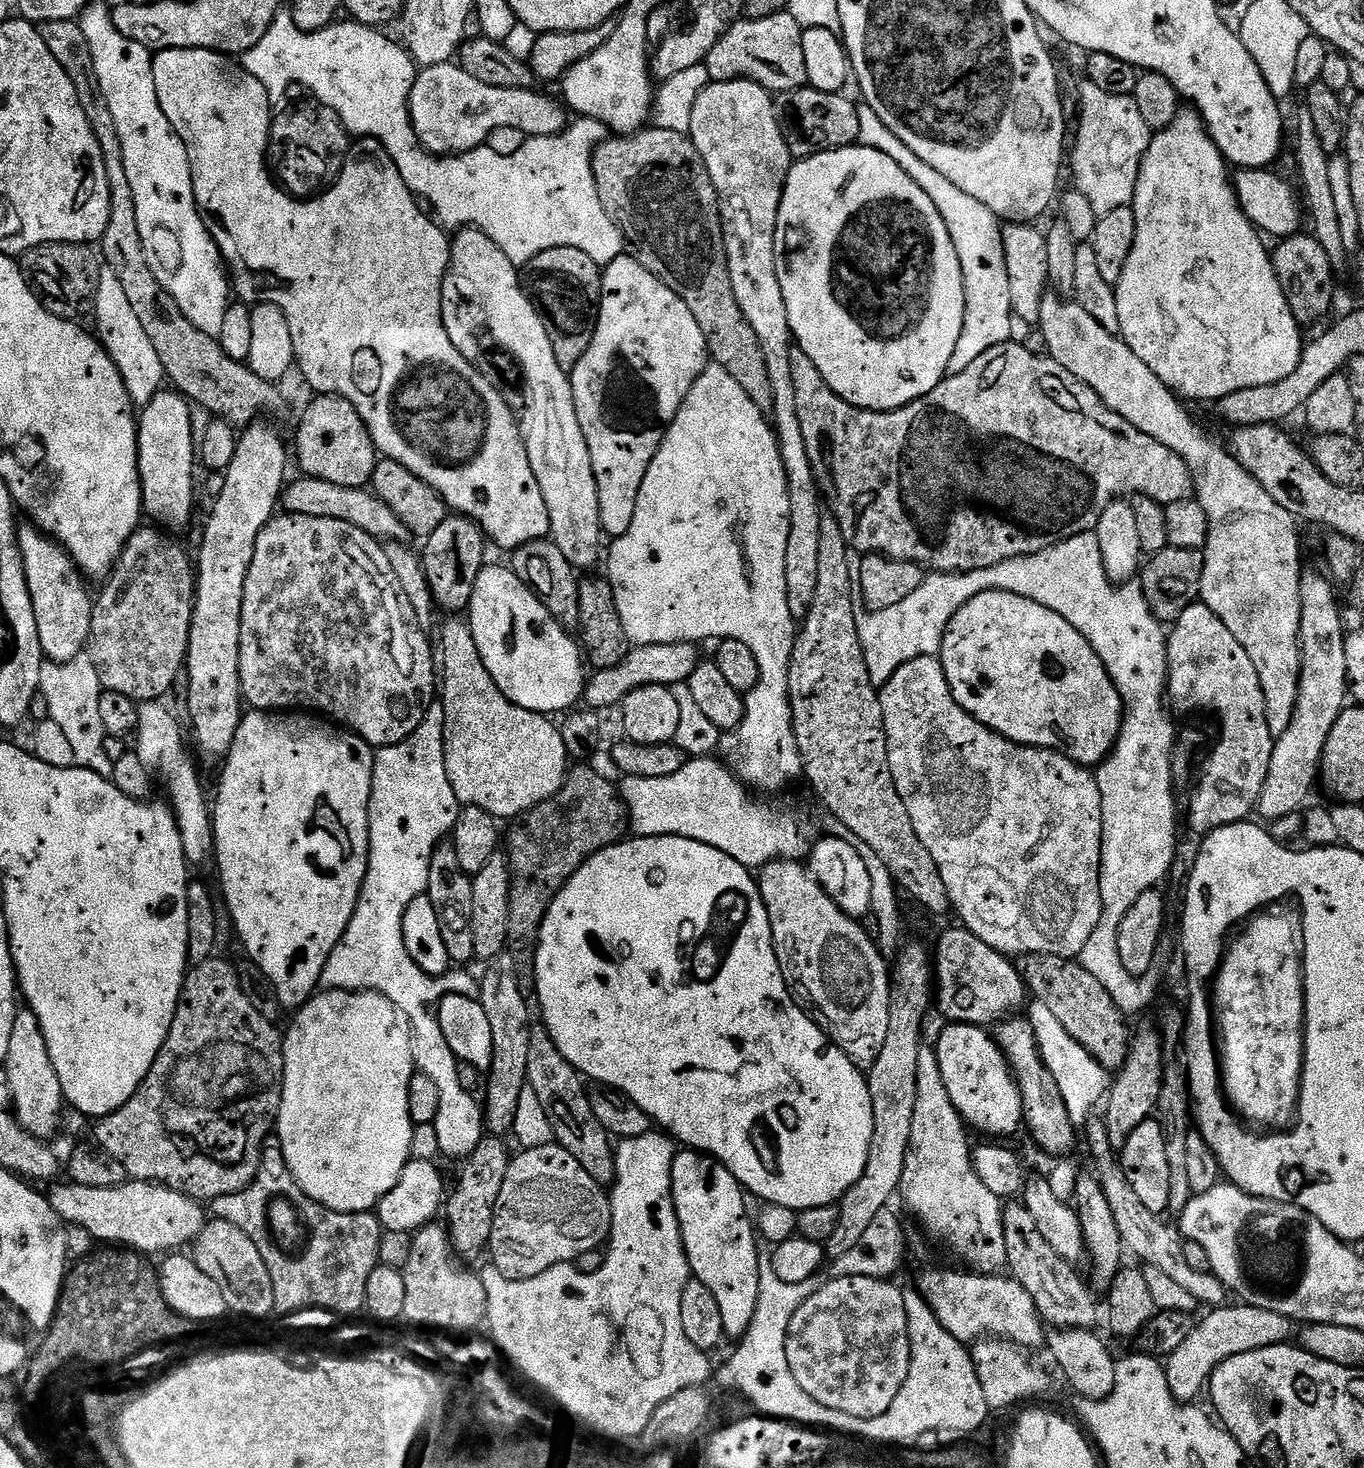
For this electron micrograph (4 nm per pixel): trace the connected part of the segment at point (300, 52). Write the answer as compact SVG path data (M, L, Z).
M277 11L270 30L262 34L262 42L243 53L242 67L262 82L272 98L291 84L309 88L323 107L336 112L341 125L349 133L352 131L353 137L371 138L388 151L394 166L398 166L398 174L402 174L402 182L406 182L413 196L431 209L445 229L459 230L467 226L485 232L512 264L526 265L551 248L582 250L582 254L590 254L593 262L601 266L621 256L626 248L625 238L606 214L592 173L592 151L605 139L604 125L597 120L580 118L571 125L572 136L533 136L525 139L524 144L509 156L494 154L494 150L486 146L473 152L457 152L454 156L433 156L420 147L412 130L412 119L408 116L408 93L418 71L416 61L408 55L407 48L383 36L383 31L357 24L351 18L345 21L345 24L333 22L322 30L306 33L294 26L291 11Z

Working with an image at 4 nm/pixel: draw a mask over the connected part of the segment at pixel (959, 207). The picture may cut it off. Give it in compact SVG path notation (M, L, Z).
M865 109L859 113L858 140L863 147L873 148L886 158L894 158L910 178L926 192L930 202L942 214L942 222L946 222L946 230L950 230L950 238L957 251L958 262L962 268L962 282L966 294L966 310L964 311L964 325L958 334L958 344L954 346L954 354L950 357L948 375L962 374L970 362L976 361L979 356L986 354L999 344L1007 344L1013 339L1012 322L1014 315L1010 302L1010 279L1006 268L1006 254L1003 250L1002 221L994 215L978 198L970 198L966 190L958 190L950 178L942 178L938 170L926 166L912 150L907 148L886 126L882 126L873 111Z

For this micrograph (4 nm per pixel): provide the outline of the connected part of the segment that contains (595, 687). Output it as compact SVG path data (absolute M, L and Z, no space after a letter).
M674 642L673 644L641 644L633 647L622 662L613 668L596 670L587 677L583 703L589 709L603 710L602 708L612 708L623 705L624 700L634 690L642 686L662 686L671 688L676 683L687 683L690 674L694 672L700 663L702 656L695 643Z

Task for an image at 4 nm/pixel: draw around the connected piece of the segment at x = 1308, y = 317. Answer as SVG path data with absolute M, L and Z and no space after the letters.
M1297 234L1281 239L1272 252L1272 265L1278 274L1278 282L1288 299L1290 310L1297 324L1316 324L1332 308L1332 295L1336 284L1332 281L1334 269L1326 250L1316 241L1315 235Z

